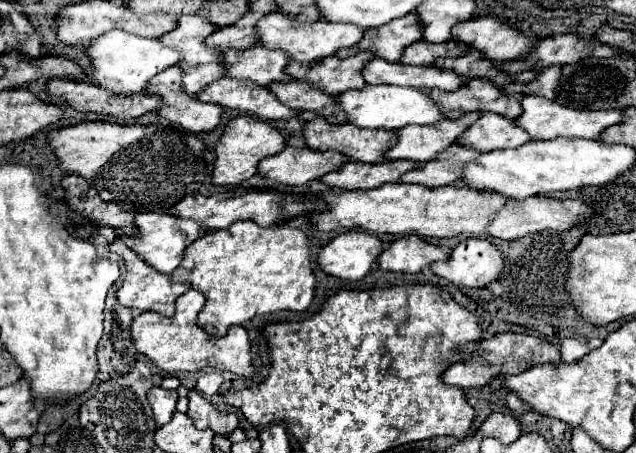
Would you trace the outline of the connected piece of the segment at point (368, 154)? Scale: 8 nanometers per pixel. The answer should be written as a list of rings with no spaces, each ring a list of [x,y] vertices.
[[[315,117],[311,121],[307,121],[305,129],[303,129],[303,135],[307,139],[307,145],[311,149],[317,149],[317,151],[339,151],[351,159],[357,159],[357,161],[363,161],[363,163],[383,163],[387,161],[385,159],[385,153],[397,143],[397,135],[395,131],[389,131],[389,129],[361,129],[353,123],[343,123],[343,125],[331,125],[327,123],[327,119],[323,117]]]

